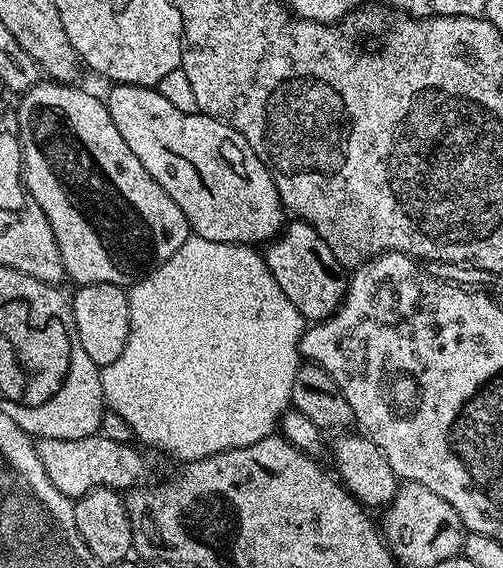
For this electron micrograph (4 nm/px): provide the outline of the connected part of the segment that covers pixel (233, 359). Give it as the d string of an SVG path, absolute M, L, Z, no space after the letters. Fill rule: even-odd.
M191 235L165 263L139 278L130 286L129 299L129 339L125 343L125 351L119 357L111 357L108 365L101 369L103 379L103 399L106 408L112 413L121 415L125 423L129 423L132 434L140 437L147 445L168 453L171 457L180 457L180 462L196 461L224 453L230 449L249 447L249 443L257 443L261 439L272 436L276 432L284 413L291 404L291 388L295 372L301 364L299 340L303 338L305 319L289 303L285 291L277 287L277 279L269 271L264 254L250 245L234 245L233 243L213 243L213 239L201 239Z

